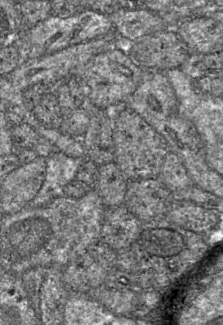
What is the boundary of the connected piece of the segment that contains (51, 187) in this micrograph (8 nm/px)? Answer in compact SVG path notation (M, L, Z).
M55 150L46 159L46 175L41 188L29 202L29 207L41 207L54 198L65 195L65 187L76 175L87 157L72 157Z

